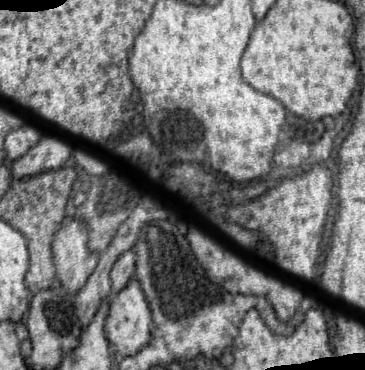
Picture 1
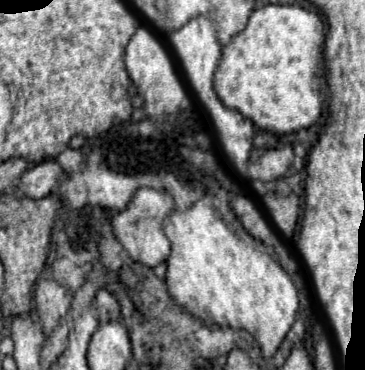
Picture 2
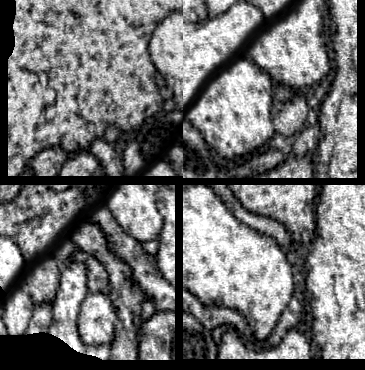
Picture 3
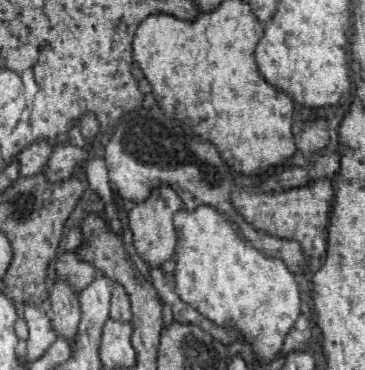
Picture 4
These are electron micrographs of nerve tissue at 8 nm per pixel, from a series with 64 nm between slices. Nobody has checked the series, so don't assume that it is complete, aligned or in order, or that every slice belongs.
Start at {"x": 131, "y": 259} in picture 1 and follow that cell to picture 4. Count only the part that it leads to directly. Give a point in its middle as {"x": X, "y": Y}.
{"x": 121, "y": 310}

